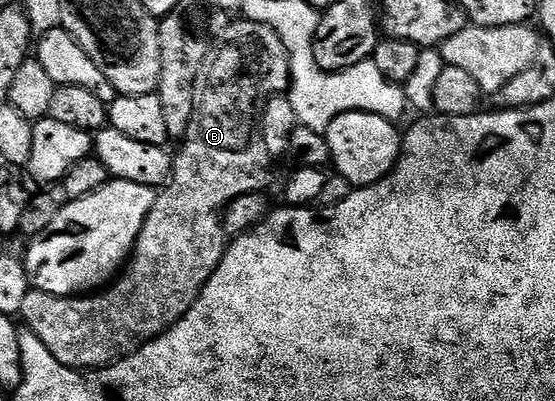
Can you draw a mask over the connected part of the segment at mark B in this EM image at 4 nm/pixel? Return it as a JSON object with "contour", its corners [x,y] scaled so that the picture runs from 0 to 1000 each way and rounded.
{"contour":[[[445,47],[431,50],[422,55],[420,62],[407,65],[398,77],[396,95],[391,102],[387,95],[386,110],[377,120],[371,147],[357,177],[357,197],[350,207],[350,287],[342,297],[342,317],[328,344],[332,364],[321,377],[315,374],[310,394],[310,436],[303,444],[294,469],[286,474],[270,536],[263,536],[263,556],[256,556],[256,576],[249,586],[245,613],[238,621],[238,638],[231,643],[214,688],[186,726],[168,726],[157,736],[139,736],[133,741],[99,741],[83,726],[68,726],[61,716],[52,718],[32,783],[34,798],[38,803],[43,798],[41,808],[47,818],[61,835],[68,835],[68,845],[76,845],[76,855],[83,855],[83,875],[90,875],[90,885],[97,885],[97,895],[105,895],[105,905],[124,910],[126,918],[146,925],[184,920],[191,910],[202,910],[205,903],[249,878],[265,850],[276,850],[279,840],[290,840],[308,810],[321,805],[321,796],[328,796],[335,786],[335,776],[342,776],[342,766],[357,746],[364,716],[378,696],[378,686],[386,686],[393,656],[404,643],[407,584],[400,544],[411,511],[436,486],[465,481],[477,469],[474,461],[483,451],[483,389],[486,389],[486,374],[476,359],[476,347],[465,329],[465,294],[476,264],[481,262],[485,242],[503,242],[517,234],[523,209],[519,140],[515,137],[515,122],[508,117],[508,102],[501,97],[501,87],[486,67]]]}

